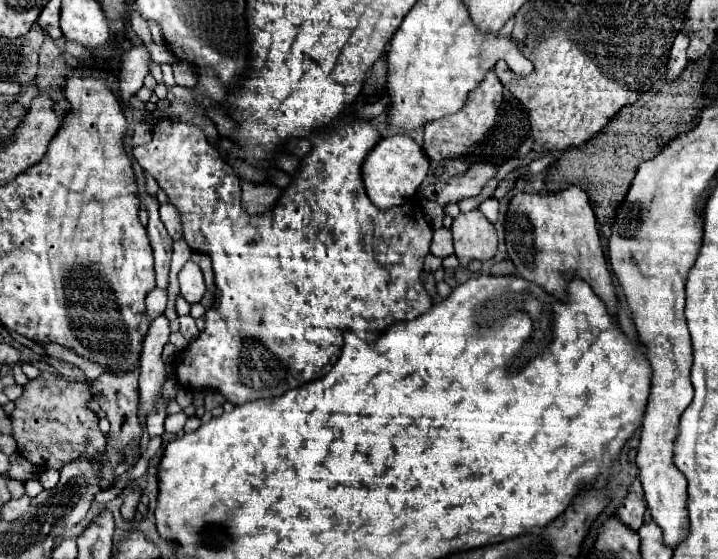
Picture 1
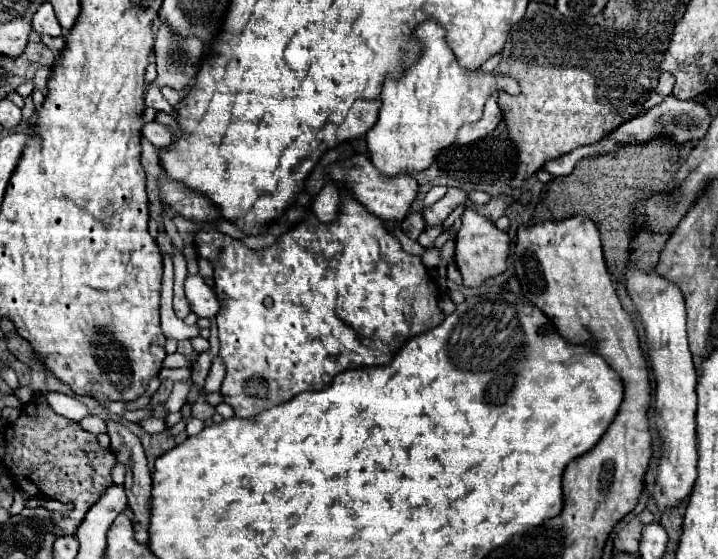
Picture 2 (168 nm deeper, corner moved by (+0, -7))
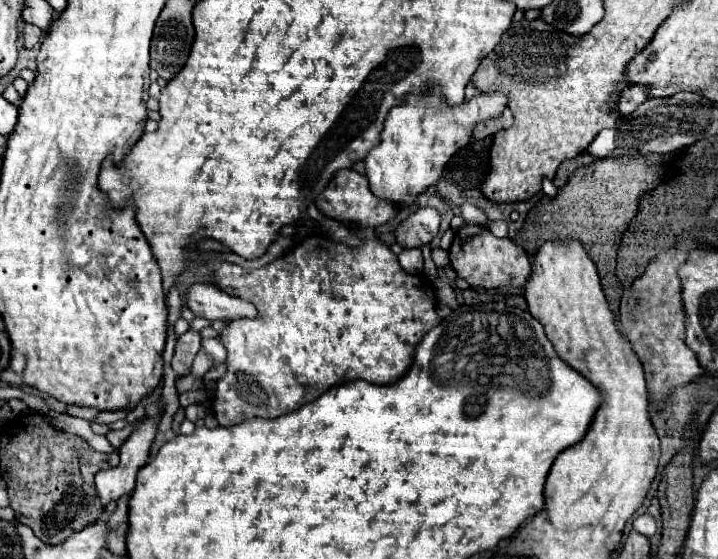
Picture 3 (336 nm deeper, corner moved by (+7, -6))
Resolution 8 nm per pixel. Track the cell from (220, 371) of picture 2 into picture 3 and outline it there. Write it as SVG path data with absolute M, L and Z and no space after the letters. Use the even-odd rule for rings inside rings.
M203 339L201 341L201 347L213 357L213 361L215 361L215 365L217 363L223 363L225 361L225 357L227 357L227 353L225 353L225 347L221 345L221 339Z

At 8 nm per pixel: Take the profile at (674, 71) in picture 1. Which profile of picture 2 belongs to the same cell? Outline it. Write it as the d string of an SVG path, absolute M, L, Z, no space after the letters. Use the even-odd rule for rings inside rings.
M662 74L660 76L660 82L658 82L658 88L650 94L648 102L644 104L644 110L650 110L652 106L660 104L666 96L672 94L672 88L674 88L674 74Z

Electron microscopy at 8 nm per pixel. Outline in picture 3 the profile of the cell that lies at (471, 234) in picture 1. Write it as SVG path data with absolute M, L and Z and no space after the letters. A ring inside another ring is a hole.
M463 225L453 239L449 249L449 259L453 269L471 287L483 289L503 289L503 287L523 287L531 275L531 263L525 251L509 239L497 239L489 229L479 225Z

